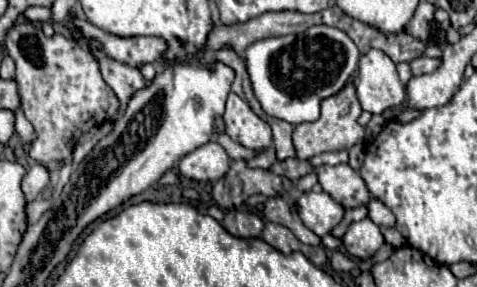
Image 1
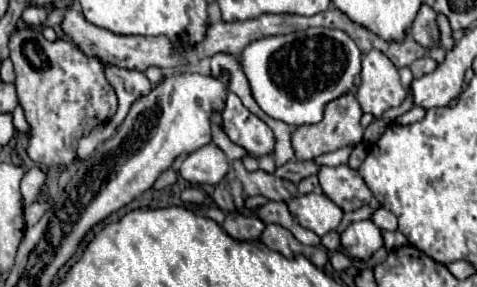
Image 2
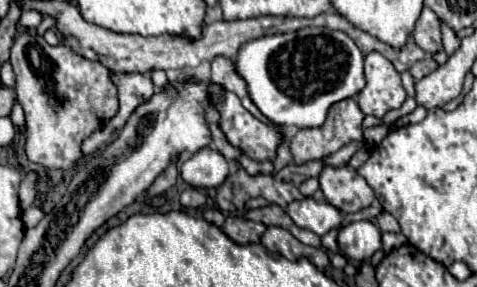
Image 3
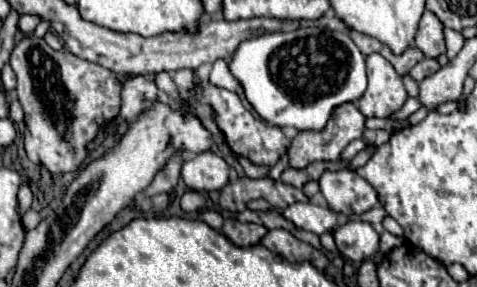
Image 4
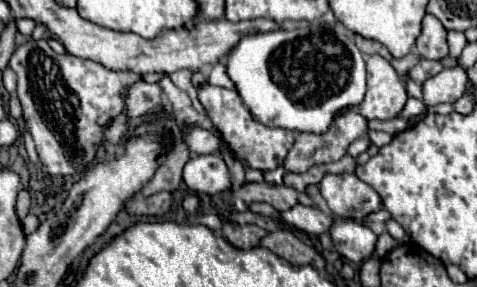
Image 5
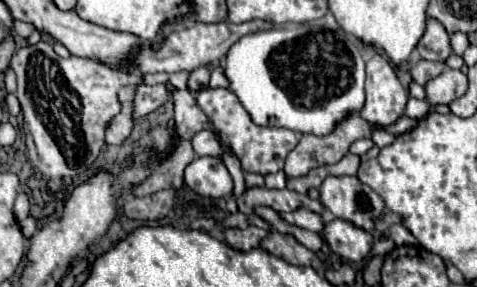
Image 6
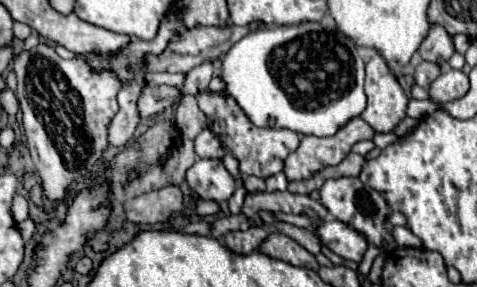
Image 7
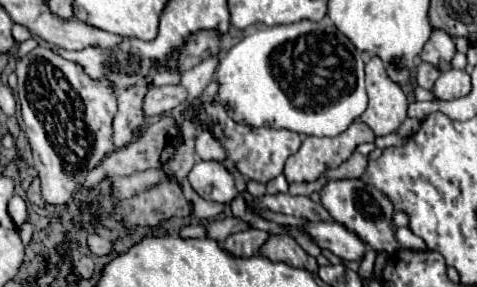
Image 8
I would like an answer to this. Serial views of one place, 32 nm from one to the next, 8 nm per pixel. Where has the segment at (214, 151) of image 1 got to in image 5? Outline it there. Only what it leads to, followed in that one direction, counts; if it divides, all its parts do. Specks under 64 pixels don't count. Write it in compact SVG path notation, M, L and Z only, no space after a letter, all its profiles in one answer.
M202 154L186 162L184 182L196 194L222 194L228 188L230 172L220 154Z

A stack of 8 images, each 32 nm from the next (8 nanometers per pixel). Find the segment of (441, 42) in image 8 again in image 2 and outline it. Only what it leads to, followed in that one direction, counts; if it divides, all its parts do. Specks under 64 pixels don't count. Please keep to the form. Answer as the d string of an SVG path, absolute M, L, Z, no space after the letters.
M422 4L412 26L408 28L408 34L418 42L424 44L424 48L432 48L432 46L440 46L440 30L436 26L436 12L432 10L432 6Z

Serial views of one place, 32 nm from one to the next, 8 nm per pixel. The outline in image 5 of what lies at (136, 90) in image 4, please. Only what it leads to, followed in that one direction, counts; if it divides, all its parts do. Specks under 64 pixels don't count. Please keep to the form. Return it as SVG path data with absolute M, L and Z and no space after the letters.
M144 78L130 84L124 94L124 114L128 116L128 120L136 120L158 108L160 92L162 90L158 84L148 84L144 82Z

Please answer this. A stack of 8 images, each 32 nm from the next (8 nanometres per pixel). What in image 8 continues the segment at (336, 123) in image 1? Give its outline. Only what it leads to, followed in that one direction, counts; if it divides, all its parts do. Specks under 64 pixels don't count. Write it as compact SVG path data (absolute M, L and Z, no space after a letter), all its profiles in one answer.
M354 120L342 134L334 136L334 138L316 138L316 136L308 136L302 146L298 148L296 154L292 154L286 160L284 166L284 176L288 182L308 182L308 180L316 180L316 176L320 176L320 172L324 172L326 168L336 168L340 166L344 160L348 160L348 156L354 152L354 148L362 142L374 142L374 132L362 122L362 120Z

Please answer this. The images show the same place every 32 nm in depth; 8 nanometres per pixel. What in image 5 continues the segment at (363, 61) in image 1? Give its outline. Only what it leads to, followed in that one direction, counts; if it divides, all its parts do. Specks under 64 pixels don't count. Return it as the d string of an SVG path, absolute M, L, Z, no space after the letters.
M372 54L366 60L366 68L368 68L368 90L362 104L358 106L358 112L366 120L374 118L386 120L398 116L408 100L408 94L396 70L380 54Z

